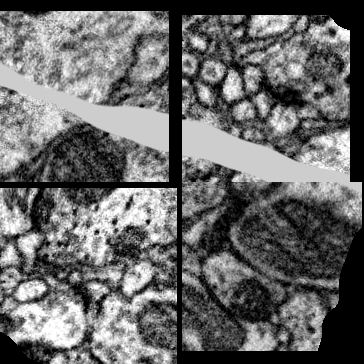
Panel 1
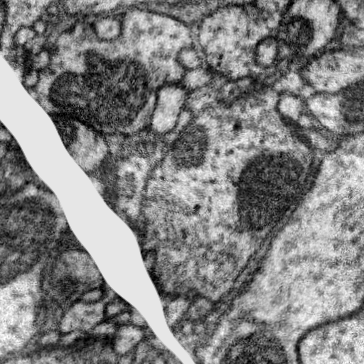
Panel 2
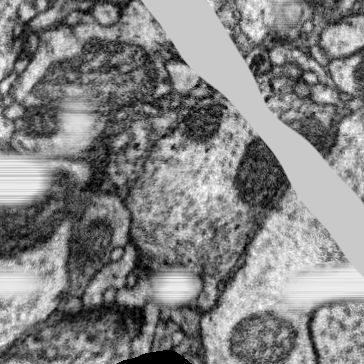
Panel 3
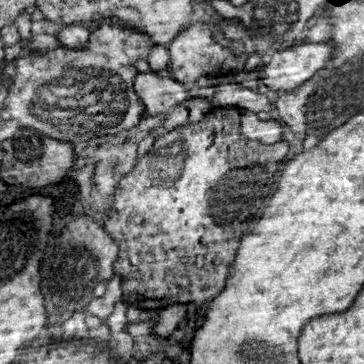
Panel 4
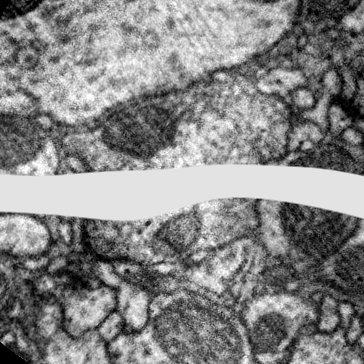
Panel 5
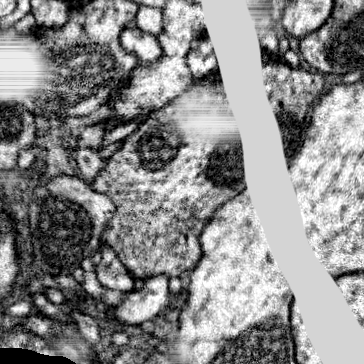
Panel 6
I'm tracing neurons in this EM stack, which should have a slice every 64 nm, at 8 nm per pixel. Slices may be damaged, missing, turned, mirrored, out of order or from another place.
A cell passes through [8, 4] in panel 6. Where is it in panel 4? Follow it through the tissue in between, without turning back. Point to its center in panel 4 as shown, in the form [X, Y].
[11, 34]

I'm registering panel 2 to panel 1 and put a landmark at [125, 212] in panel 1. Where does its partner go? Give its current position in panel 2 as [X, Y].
[216, 164]

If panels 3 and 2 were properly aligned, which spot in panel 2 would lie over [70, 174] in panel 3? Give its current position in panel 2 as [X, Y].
[37, 219]

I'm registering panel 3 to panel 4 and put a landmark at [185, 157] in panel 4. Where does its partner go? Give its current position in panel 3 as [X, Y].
[217, 123]

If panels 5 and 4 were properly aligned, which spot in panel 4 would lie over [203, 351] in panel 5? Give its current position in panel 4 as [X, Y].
[70, 94]

